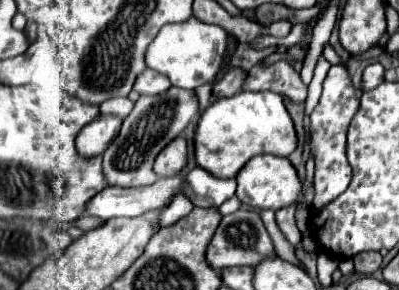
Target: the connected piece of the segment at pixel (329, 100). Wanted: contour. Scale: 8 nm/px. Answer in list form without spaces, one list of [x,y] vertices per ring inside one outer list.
[[[331,66],[323,82],[321,100],[313,110],[309,124],[309,146],[311,146],[309,154],[315,160],[315,198],[311,204],[313,210],[319,210],[321,206],[341,196],[351,182],[351,166],[345,158],[345,136],[349,122],[353,120],[353,114],[359,110],[359,102],[361,102],[361,90],[353,86],[347,68]]]

